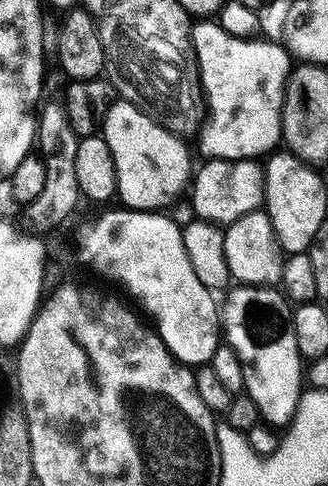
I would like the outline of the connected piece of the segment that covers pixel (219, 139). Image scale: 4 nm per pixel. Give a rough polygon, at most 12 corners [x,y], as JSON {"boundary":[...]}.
{"boundary":[[192,26],[205,159],[281,145],[283,45]]}

